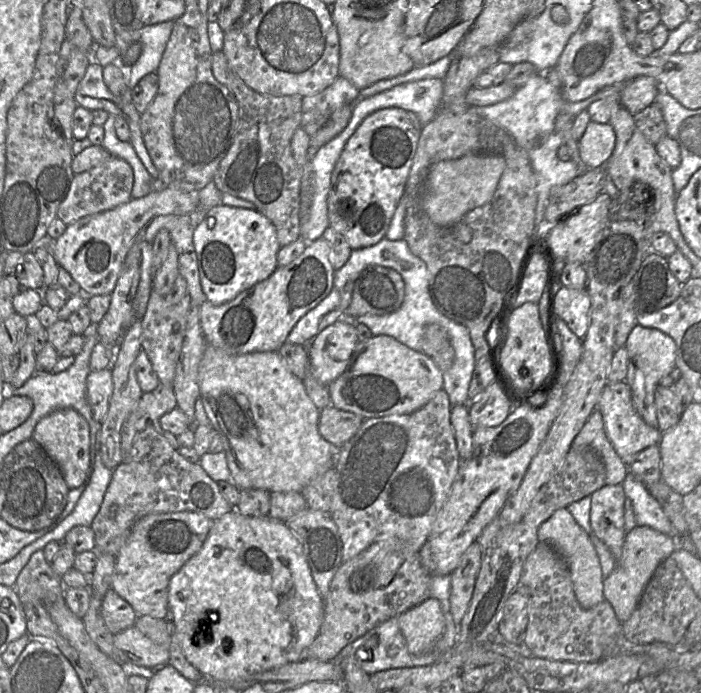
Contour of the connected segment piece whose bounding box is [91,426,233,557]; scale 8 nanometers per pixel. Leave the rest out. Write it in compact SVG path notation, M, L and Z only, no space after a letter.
M148 426L135 437L132 460L122 461L112 472L112 479L100 510L91 524L95 535L95 550L98 553L107 553L117 557L135 523L149 514L188 511L201 513L214 521L232 510L233 507L221 494L217 482L205 472L202 466L199 463L189 462L153 426Z

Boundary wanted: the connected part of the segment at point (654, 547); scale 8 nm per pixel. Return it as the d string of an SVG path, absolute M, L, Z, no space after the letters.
M637 525L632 528L630 531L626 532L622 553L620 558L616 561L616 566L610 575L603 580L604 584L604 599L608 601L612 608L615 611L617 618L623 623L628 620L637 607L641 595L651 579L652 575L654 574L657 567L660 563L666 559L671 553L677 548L677 540L676 536L678 534L675 533L674 535L664 534L661 533L649 526L642 526Z

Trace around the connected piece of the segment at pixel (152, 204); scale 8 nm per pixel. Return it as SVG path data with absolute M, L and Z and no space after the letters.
M160 187L142 198L131 198L128 202L111 210L83 217L67 225L64 233L56 240L54 258L59 267L64 268L72 276L87 296L111 294L133 241L137 237L143 237L146 226L151 220L160 215L189 215L197 208L197 193Z

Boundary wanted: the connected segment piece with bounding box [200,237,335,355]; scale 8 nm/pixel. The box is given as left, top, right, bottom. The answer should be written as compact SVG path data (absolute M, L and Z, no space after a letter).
M321 237L307 242L306 249L298 258L286 266L278 266L270 277L242 291L233 300L220 305L206 300L200 306L200 325L206 342L230 355L278 351L298 320L316 307L334 287L335 270L330 256L330 244Z

